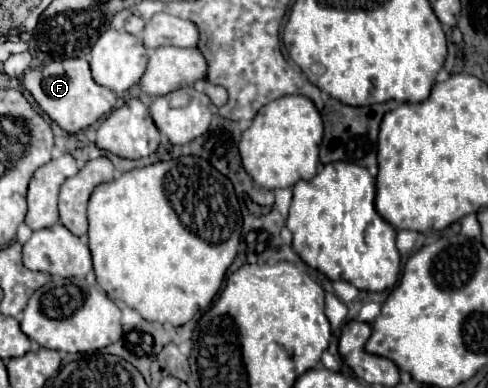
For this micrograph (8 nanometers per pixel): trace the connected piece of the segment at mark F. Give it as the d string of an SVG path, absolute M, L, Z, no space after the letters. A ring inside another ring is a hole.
M67 58L67 60L55 60L41 68L31 68L23 74L21 86L35 98L39 108L65 132L75 134L91 124L95 124L99 118L113 112L117 104L115 92L109 88L99 86L89 70L89 62L85 58Z

